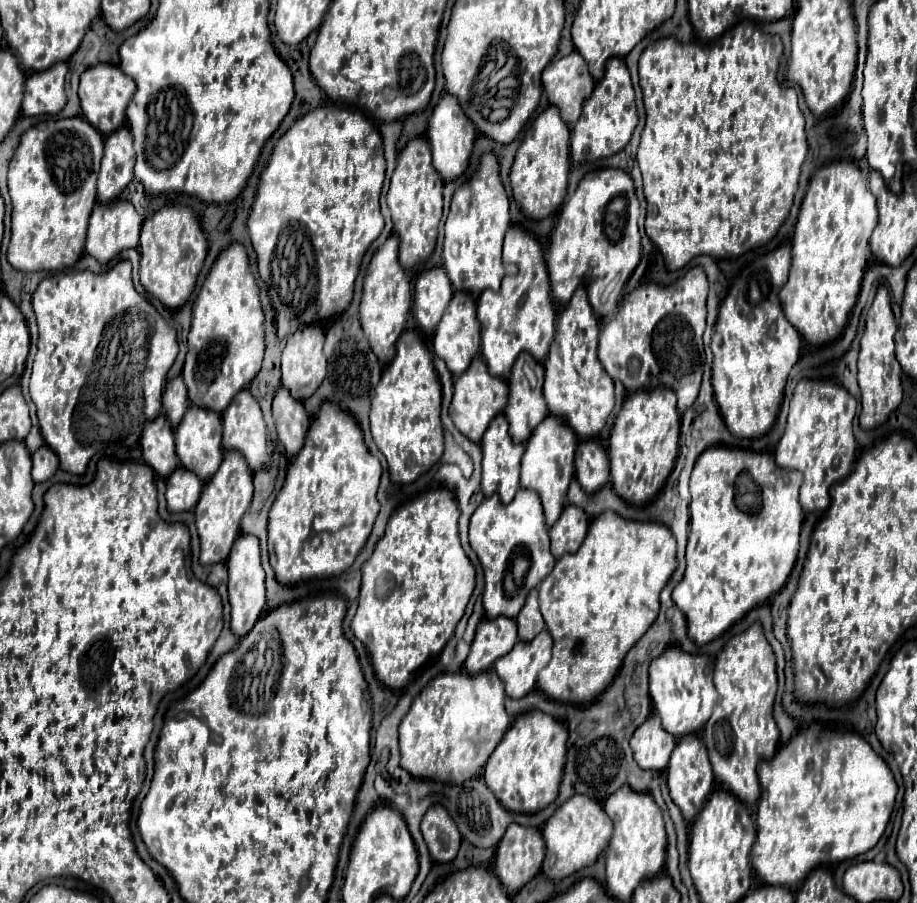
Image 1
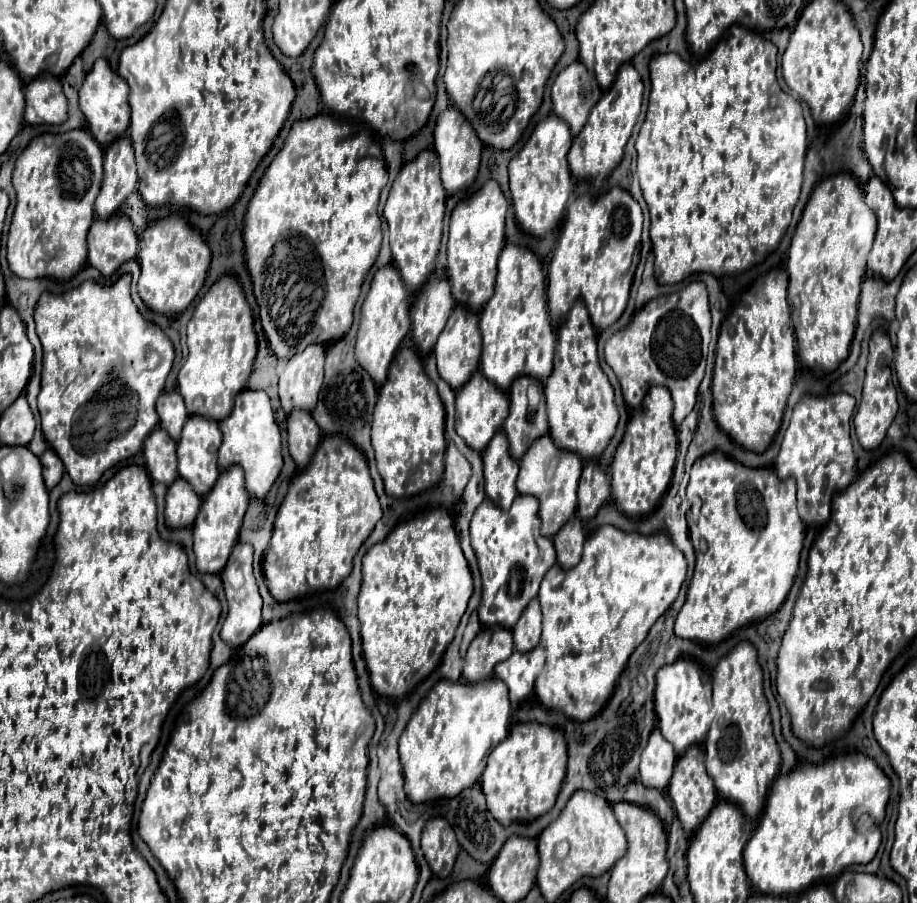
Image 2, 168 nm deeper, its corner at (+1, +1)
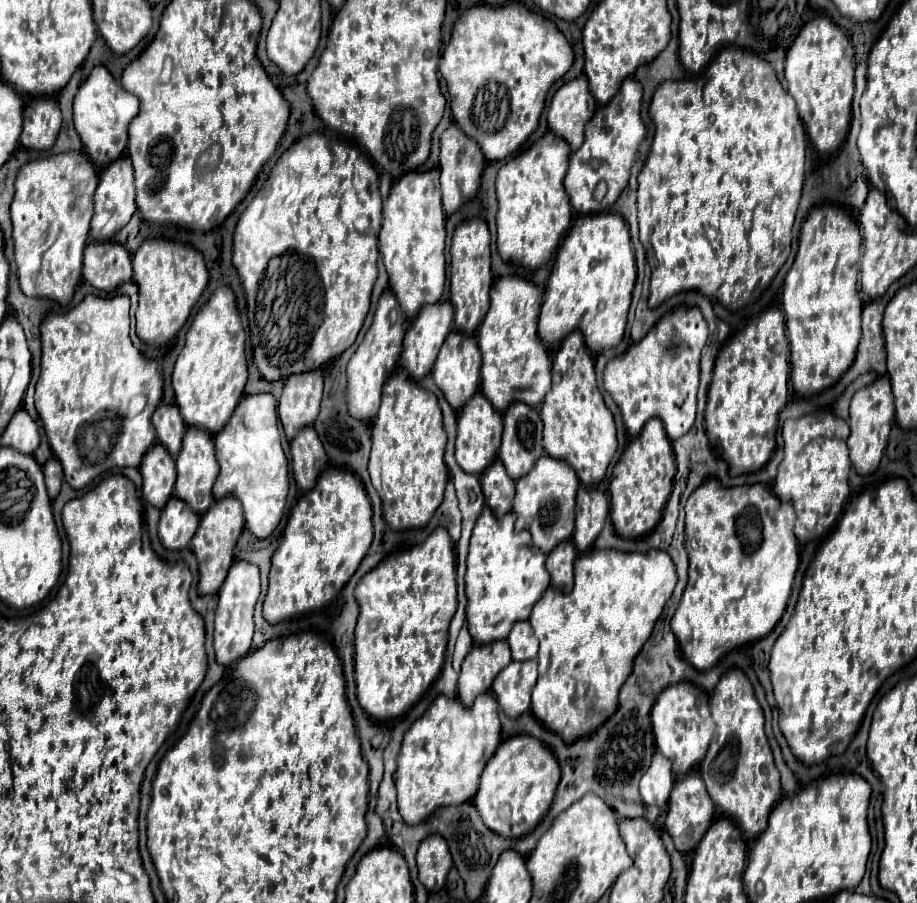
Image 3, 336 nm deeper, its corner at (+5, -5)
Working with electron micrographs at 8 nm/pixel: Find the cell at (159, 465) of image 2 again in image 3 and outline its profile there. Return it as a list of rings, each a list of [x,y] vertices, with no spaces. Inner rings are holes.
[[[154,445],[142,459],[142,497],[148,505],[162,509],[166,499],[170,499],[174,483],[176,483],[176,467],[174,457],[162,445]]]

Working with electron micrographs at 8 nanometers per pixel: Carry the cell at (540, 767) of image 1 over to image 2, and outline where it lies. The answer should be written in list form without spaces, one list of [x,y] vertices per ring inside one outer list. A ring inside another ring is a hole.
[[[516,723],[510,735],[498,743],[488,755],[486,769],[482,773],[480,787],[486,795],[486,803],[496,821],[508,825],[510,821],[534,821],[546,815],[556,801],[560,785],[566,775],[566,739],[548,725]]]

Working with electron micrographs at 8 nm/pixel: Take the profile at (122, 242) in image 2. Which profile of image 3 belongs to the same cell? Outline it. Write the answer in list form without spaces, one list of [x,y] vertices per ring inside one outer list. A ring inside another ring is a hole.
[[[90,243],[84,251],[84,281],[100,291],[114,291],[132,279],[130,253],[118,243]]]

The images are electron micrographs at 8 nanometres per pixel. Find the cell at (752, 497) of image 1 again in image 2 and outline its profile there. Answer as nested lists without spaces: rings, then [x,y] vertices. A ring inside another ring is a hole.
[[[712,451],[692,465],[686,493],[690,501],[688,529],[696,551],[696,569],[674,631],[682,639],[718,643],[738,627],[774,613],[794,583],[804,541],[804,521],[796,511],[796,483],[794,477],[780,481],[774,469],[752,469],[722,451]]]

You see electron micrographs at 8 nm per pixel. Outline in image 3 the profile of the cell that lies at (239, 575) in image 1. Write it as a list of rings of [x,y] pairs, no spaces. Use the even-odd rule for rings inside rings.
[[[234,561],[218,593],[218,609],[216,609],[216,619],[214,619],[214,655],[216,655],[218,665],[232,667],[238,659],[248,655],[250,645],[252,645],[252,635],[254,635],[252,613],[254,613],[258,595],[260,595],[258,567],[246,561]]]

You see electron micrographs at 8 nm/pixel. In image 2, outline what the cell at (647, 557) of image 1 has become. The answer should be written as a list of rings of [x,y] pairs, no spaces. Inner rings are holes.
[[[602,525],[586,539],[582,559],[574,569],[562,569],[556,563],[546,573],[538,593],[544,615],[540,645],[546,649],[546,665],[536,679],[536,695],[544,707],[562,711],[574,721],[586,721],[602,711],[628,663],[628,657],[646,639],[656,619],[674,603],[684,579],[686,557],[674,545],[666,529],[652,535],[640,535]]]

